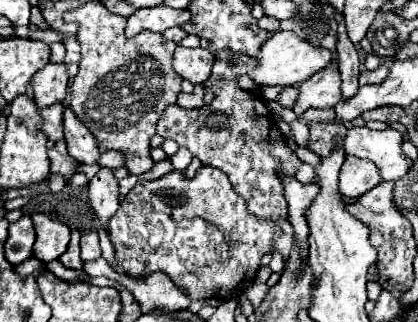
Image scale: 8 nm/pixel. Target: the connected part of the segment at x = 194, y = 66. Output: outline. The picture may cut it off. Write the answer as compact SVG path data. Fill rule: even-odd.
M176 47L174 59L172 59L172 69L182 77L188 79L194 85L200 85L208 79L210 71L214 65L214 55L206 49L186 49L186 47Z

